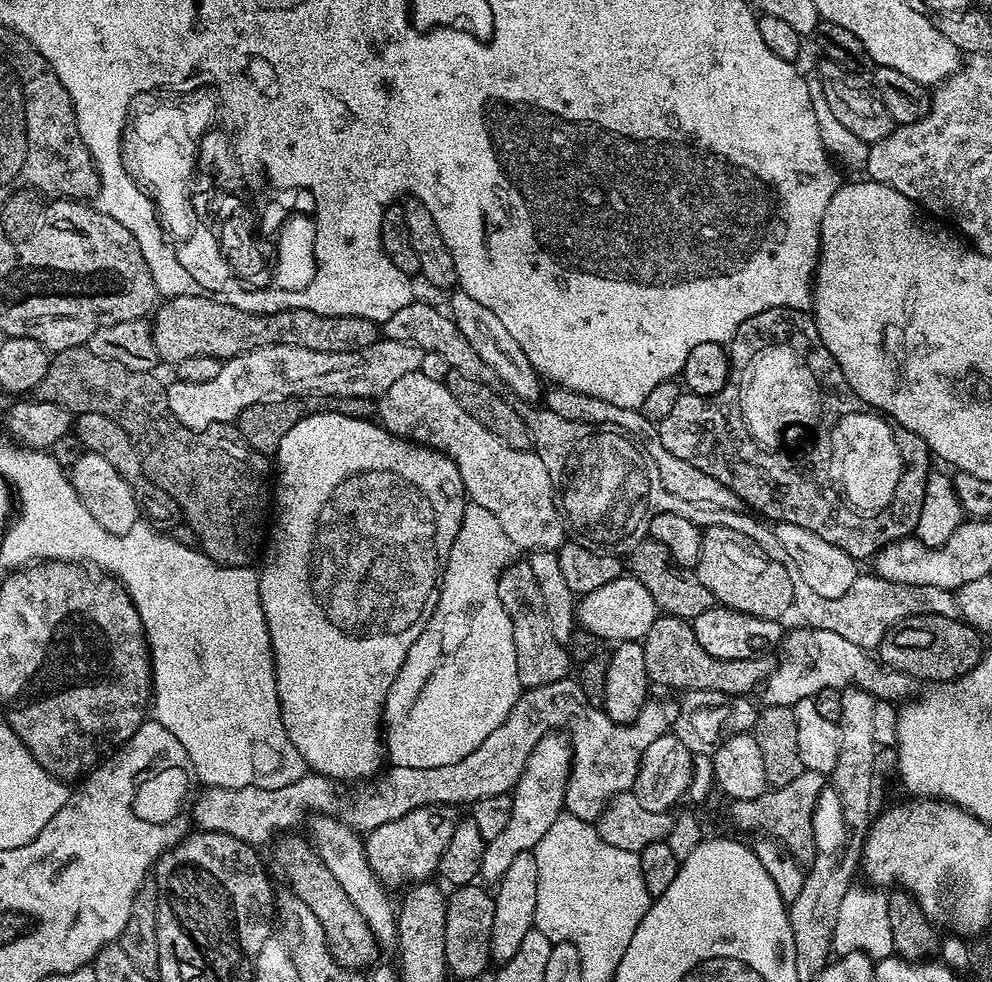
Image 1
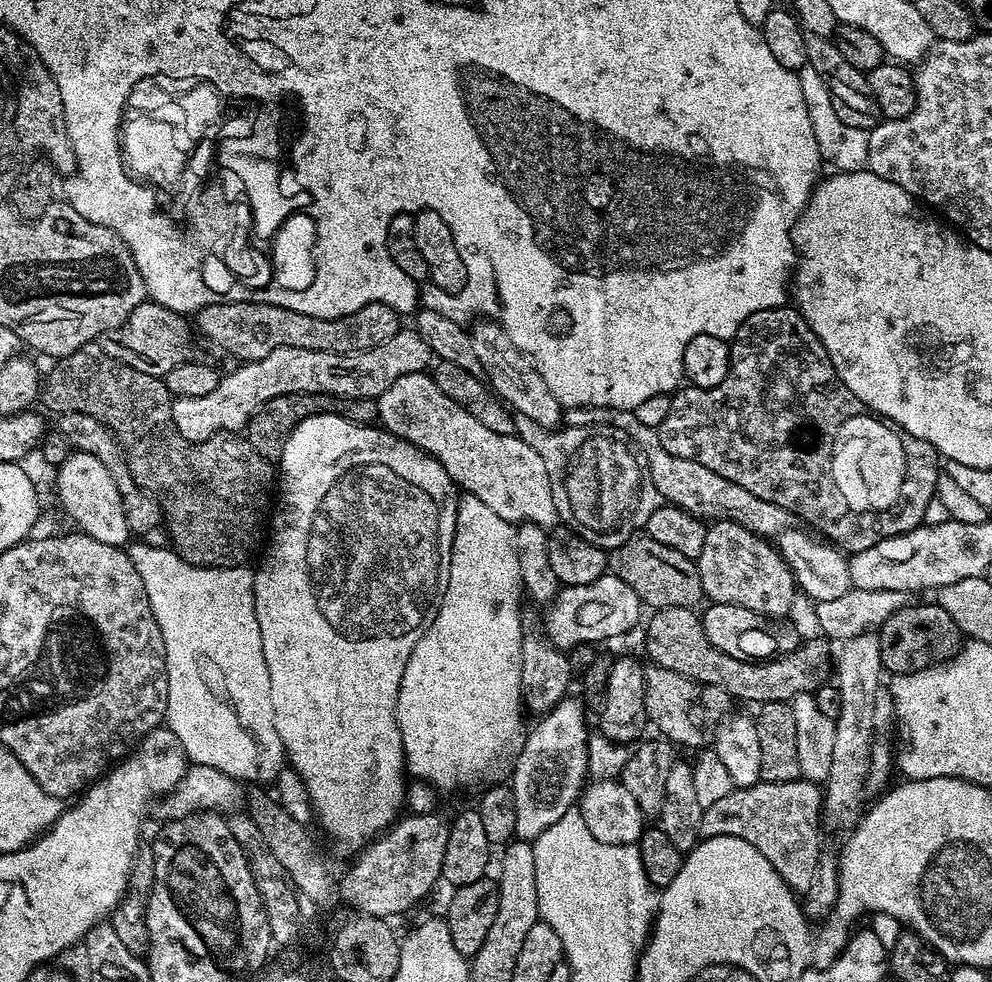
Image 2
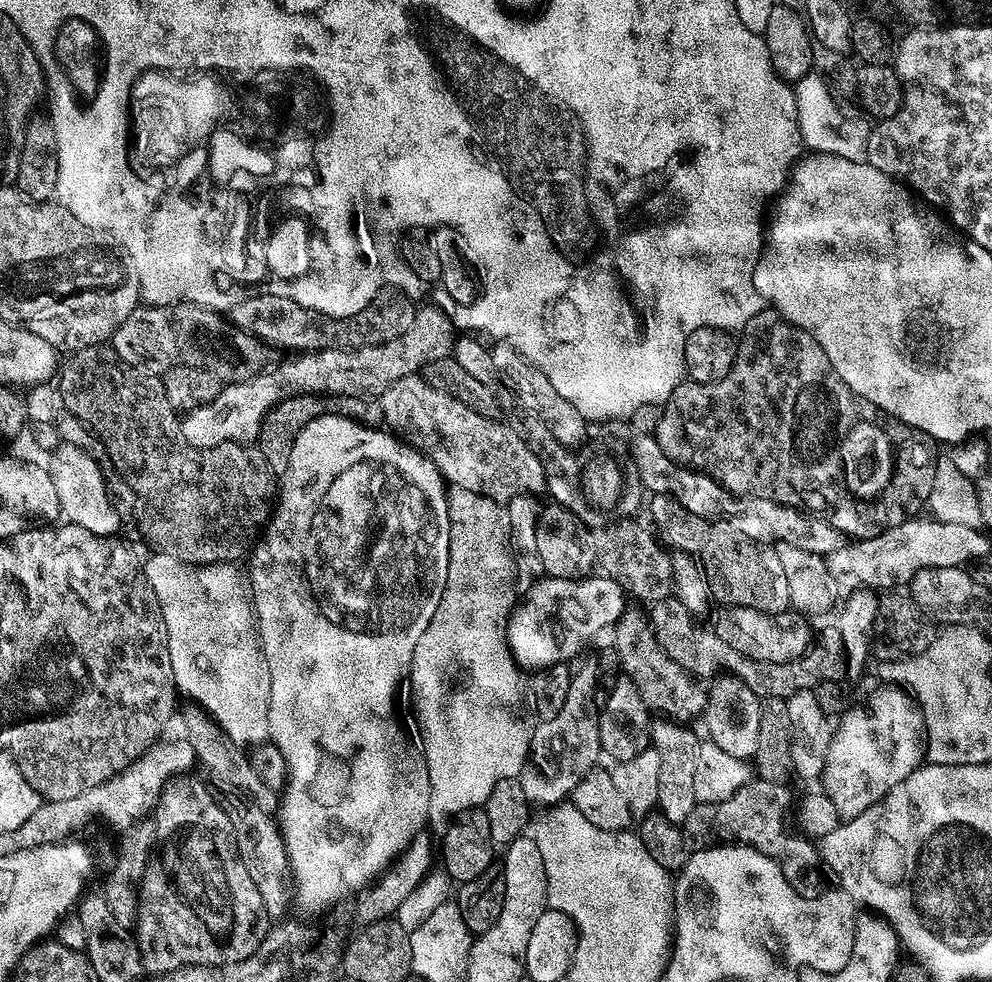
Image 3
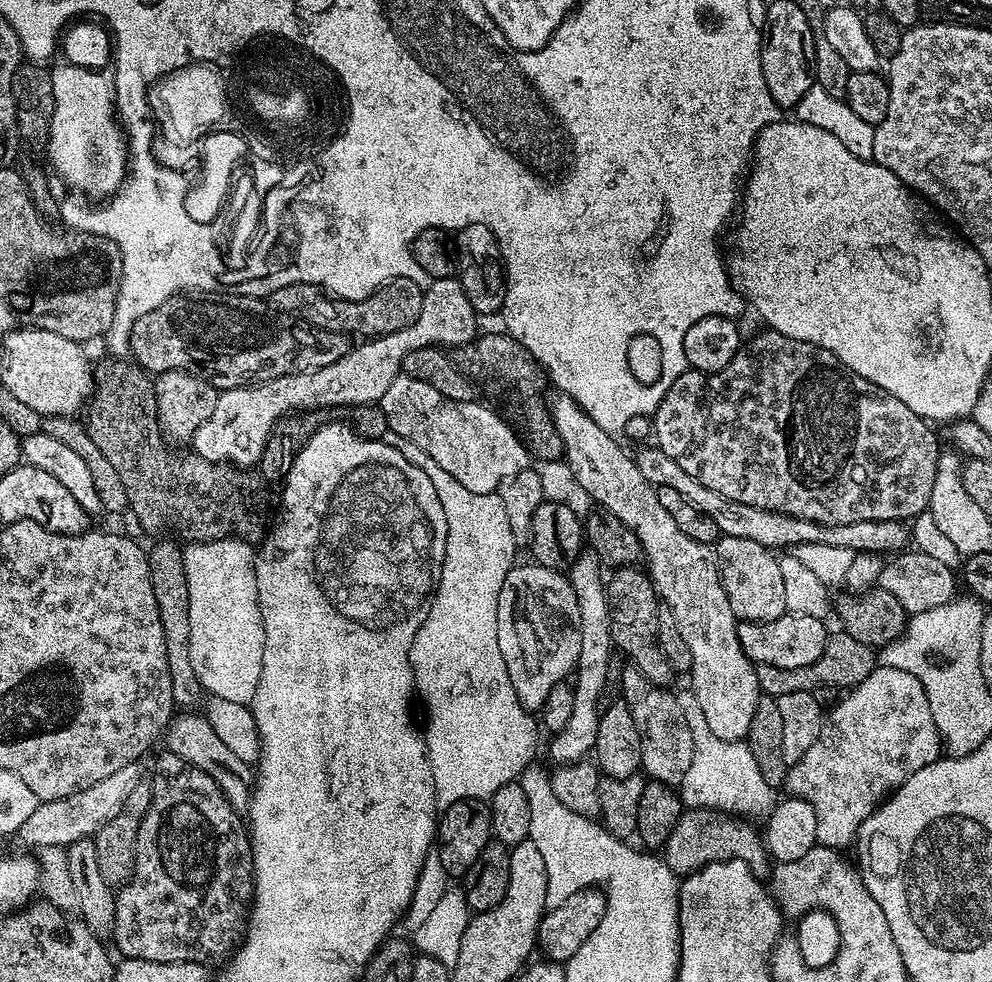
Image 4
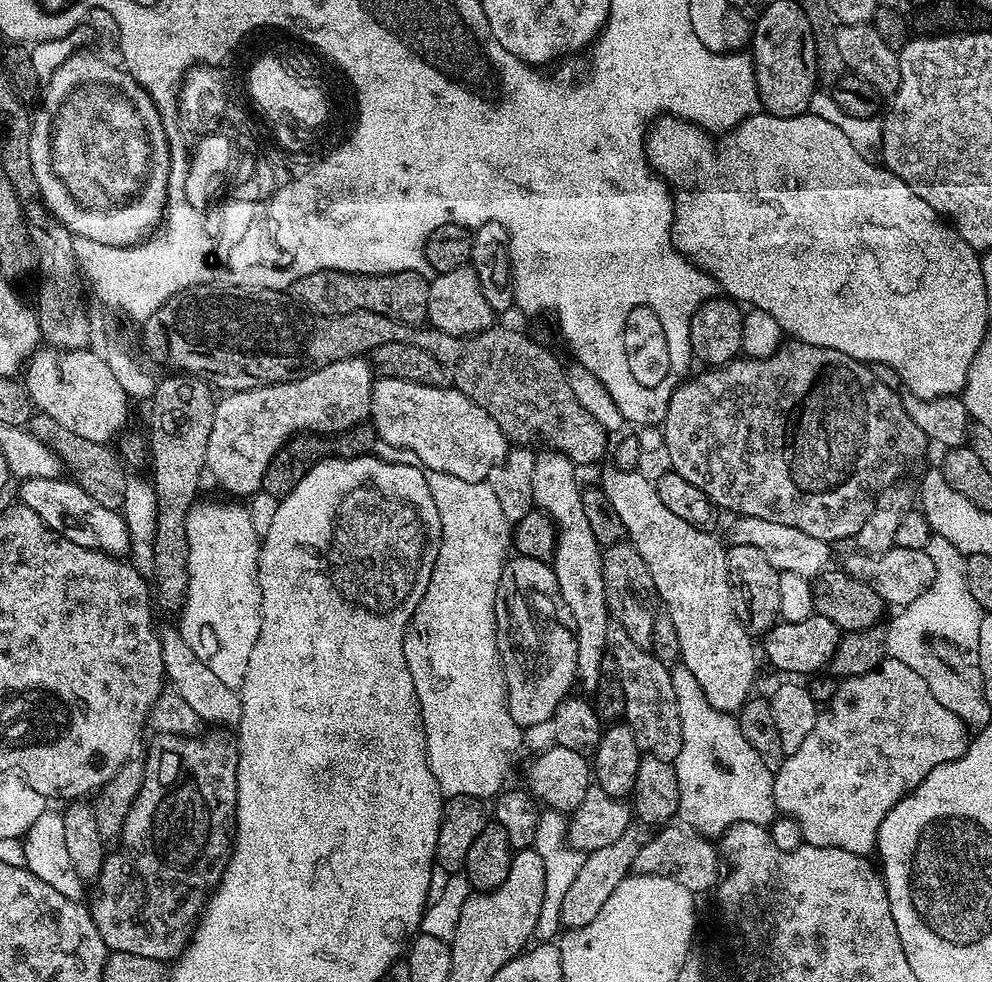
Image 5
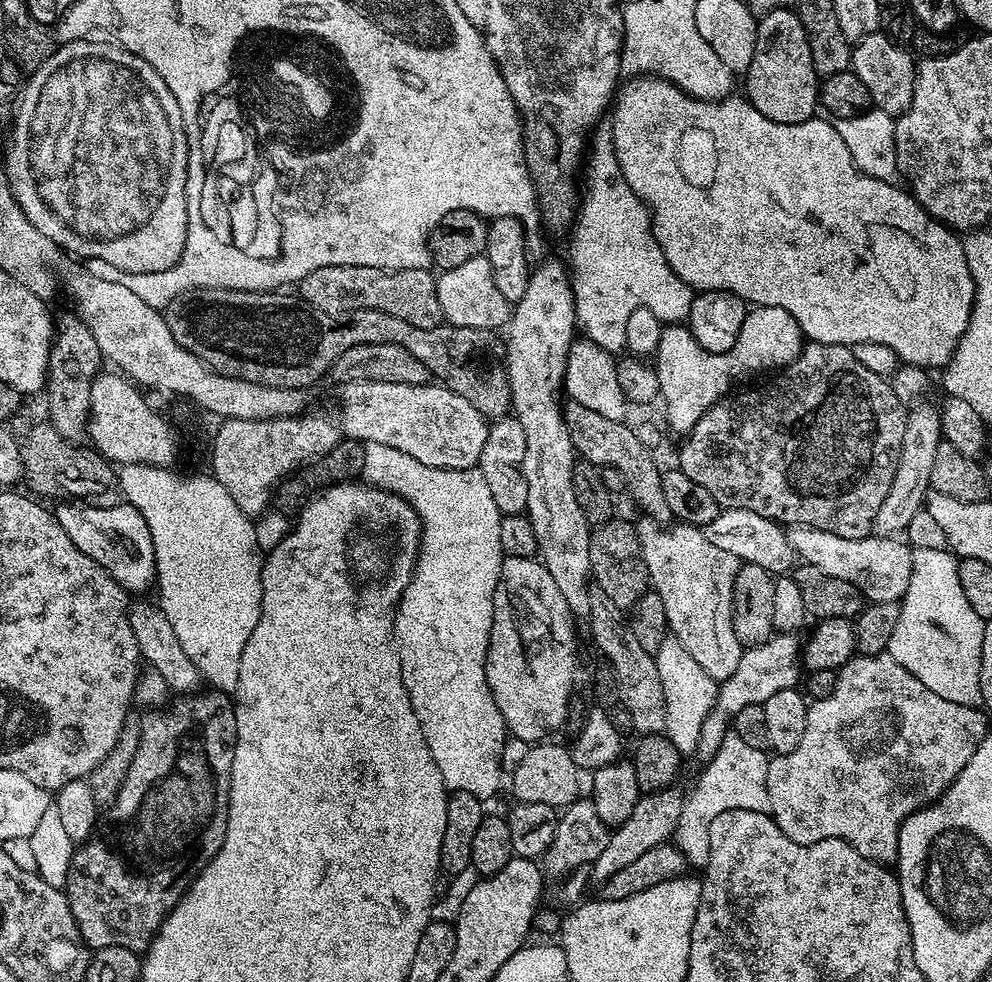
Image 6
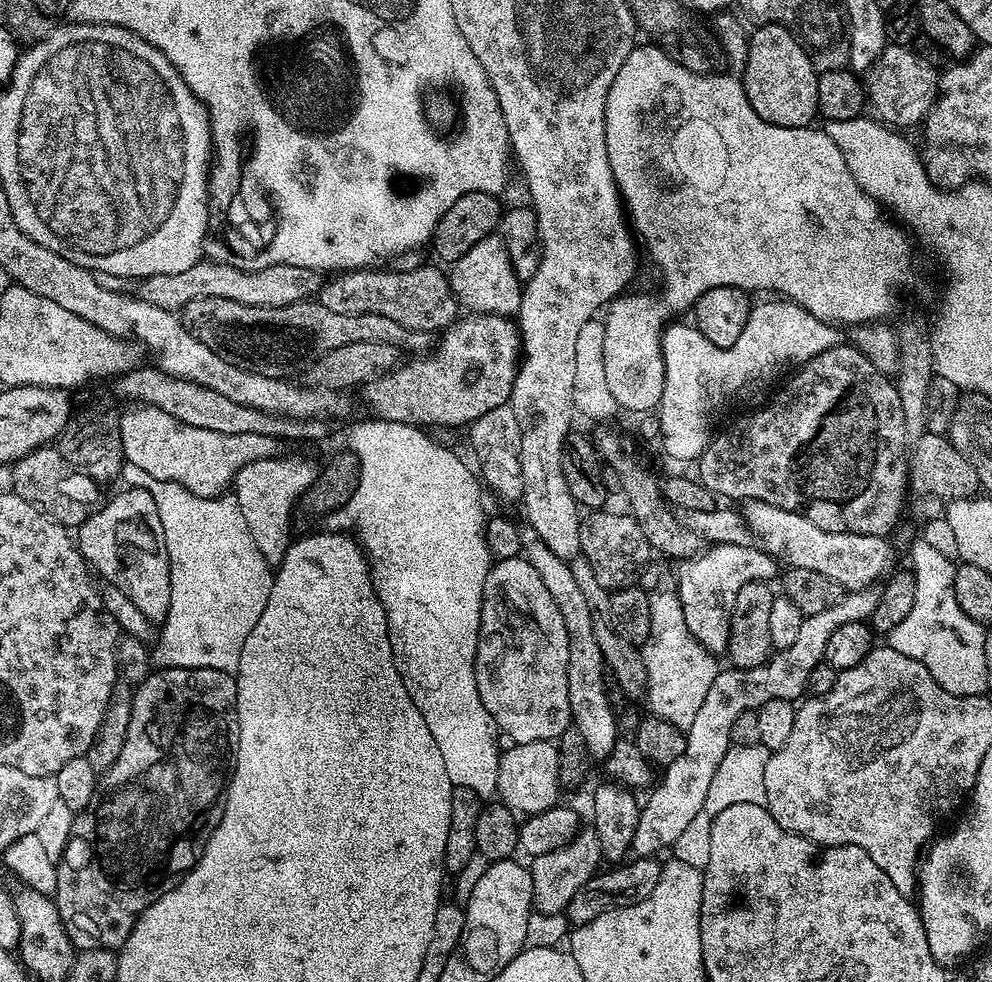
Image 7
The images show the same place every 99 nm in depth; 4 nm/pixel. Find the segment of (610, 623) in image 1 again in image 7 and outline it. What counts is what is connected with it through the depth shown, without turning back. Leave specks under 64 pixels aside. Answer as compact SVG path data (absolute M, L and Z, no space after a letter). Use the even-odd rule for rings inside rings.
M515 556L505 560L497 560L492 569L488 571L486 586L482 594L482 618L480 619L480 637L478 638L478 650L476 651L476 681L478 682L478 698L482 698L482 706L490 710L490 718L494 718L497 728L505 737L509 736L512 744L525 744L526 742L542 742L559 740L563 731L572 723L572 711L570 710L570 694L568 693L568 679L566 678L566 666L570 658L570 642L566 634L566 622L554 606L554 598L550 596L550 590L546 590L546 582L542 582L538 570L530 566L530 562Z

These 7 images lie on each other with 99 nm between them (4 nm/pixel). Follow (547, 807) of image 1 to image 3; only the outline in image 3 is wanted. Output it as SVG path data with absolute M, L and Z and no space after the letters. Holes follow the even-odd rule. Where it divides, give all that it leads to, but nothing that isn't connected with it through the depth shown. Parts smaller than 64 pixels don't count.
M595 659L588 660L573 671L570 690L562 710L549 720L541 720L532 729L528 760L519 774L519 782L526 794L529 805L551 806L567 801L574 786L582 782L587 772L597 767L601 759L600 713L601 705L596 704L596 684L600 680L600 669Z

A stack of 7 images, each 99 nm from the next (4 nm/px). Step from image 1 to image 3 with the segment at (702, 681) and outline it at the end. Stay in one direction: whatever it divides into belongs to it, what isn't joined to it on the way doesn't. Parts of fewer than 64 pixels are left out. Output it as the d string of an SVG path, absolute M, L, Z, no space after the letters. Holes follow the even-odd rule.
M675 594L655 601L650 608L650 619L652 633L658 638L658 646L662 646L664 653L674 658L674 662L678 662L684 672L689 672L697 678L712 678L721 670L727 669L731 675L746 682L746 686L750 686L750 690L754 690L754 694L761 698L769 696L787 700L788 697L798 694L798 690L815 688L821 680L843 681L849 675L842 634L836 626L830 626L821 636L819 633L812 647L796 660L762 662L738 654L738 650L726 646L726 642L722 642L722 638L718 638L715 631L706 632L702 628L696 628L695 622L692 621L695 619L690 615L687 606Z

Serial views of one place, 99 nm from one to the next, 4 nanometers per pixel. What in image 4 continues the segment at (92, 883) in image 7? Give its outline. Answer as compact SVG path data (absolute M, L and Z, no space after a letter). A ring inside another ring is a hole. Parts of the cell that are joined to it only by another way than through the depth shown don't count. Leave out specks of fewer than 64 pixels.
M183 762L173 763L173 768L165 770L161 776L151 777L152 801L150 810L146 810L146 818L142 818L142 826L138 830L136 843L136 865L127 884L115 893L116 909L114 910L114 926L111 943L116 943L119 954L126 960L145 960L146 962L209 962L223 961L233 951L234 945L241 939L242 925L246 920L246 905L252 899L252 845L250 837L242 823L241 813L235 812L230 802L222 794L222 790L214 780L194 766Z

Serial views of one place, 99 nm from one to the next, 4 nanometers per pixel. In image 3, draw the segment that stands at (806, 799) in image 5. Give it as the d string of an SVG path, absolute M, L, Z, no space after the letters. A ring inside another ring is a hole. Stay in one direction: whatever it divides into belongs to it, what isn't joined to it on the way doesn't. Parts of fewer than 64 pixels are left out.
M880 686L868 696L861 708L849 707L835 725L832 741L826 750L822 792L833 800L841 821L855 820L862 810L878 803L902 778L906 778L926 760L924 716L911 692L900 686Z

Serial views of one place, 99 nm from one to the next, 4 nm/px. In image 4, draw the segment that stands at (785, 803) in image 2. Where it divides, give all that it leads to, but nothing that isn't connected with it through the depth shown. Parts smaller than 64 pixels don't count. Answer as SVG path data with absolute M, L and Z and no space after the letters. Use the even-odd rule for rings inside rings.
M690 808L681 811L670 838L662 849L662 859L677 878L683 878L714 862L741 860L750 866L755 876L767 877L770 872L770 855L765 847L763 835L756 832L755 823L733 816L727 812L716 812L713 808Z

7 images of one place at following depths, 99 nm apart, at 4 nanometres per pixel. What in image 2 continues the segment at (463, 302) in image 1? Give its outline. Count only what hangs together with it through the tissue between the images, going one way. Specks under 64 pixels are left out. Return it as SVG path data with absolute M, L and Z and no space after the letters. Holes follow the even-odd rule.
M480 318L477 321L470 328L474 355L478 357L478 362L482 362L484 376L492 391L516 412L527 414L532 421L538 422L538 426L561 427L562 405L554 398L554 394L550 394L550 386L546 386L542 374L538 374L532 361L514 346L514 342L510 342L495 320Z

